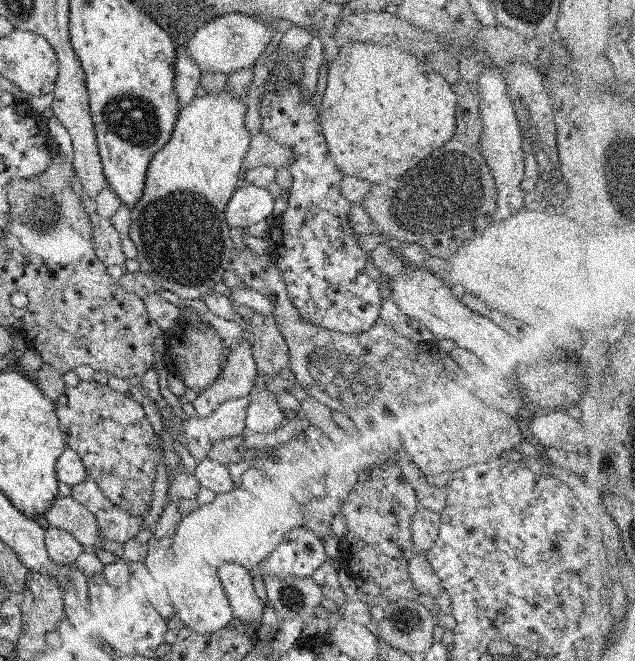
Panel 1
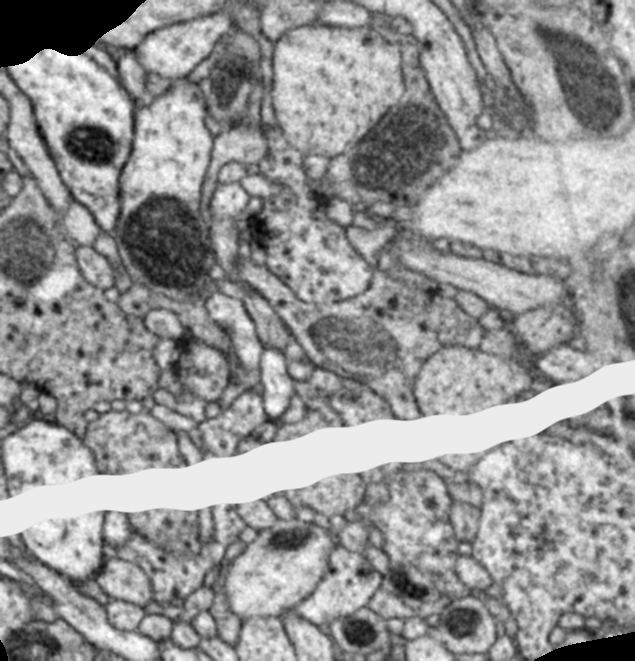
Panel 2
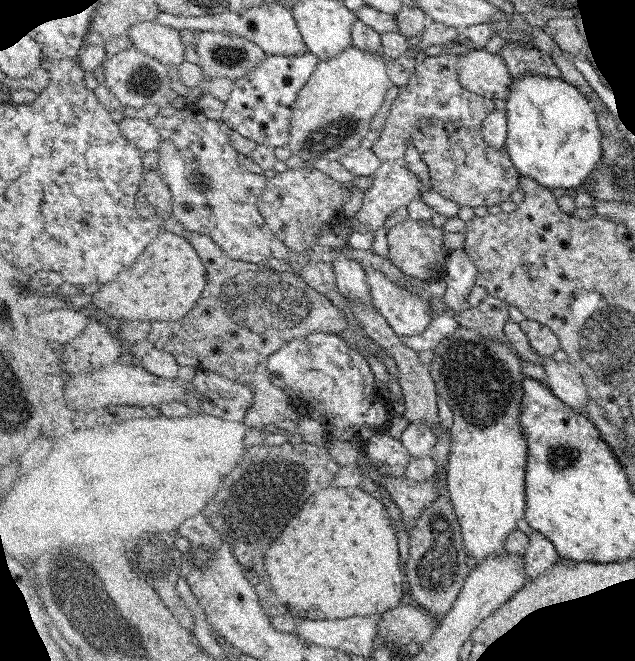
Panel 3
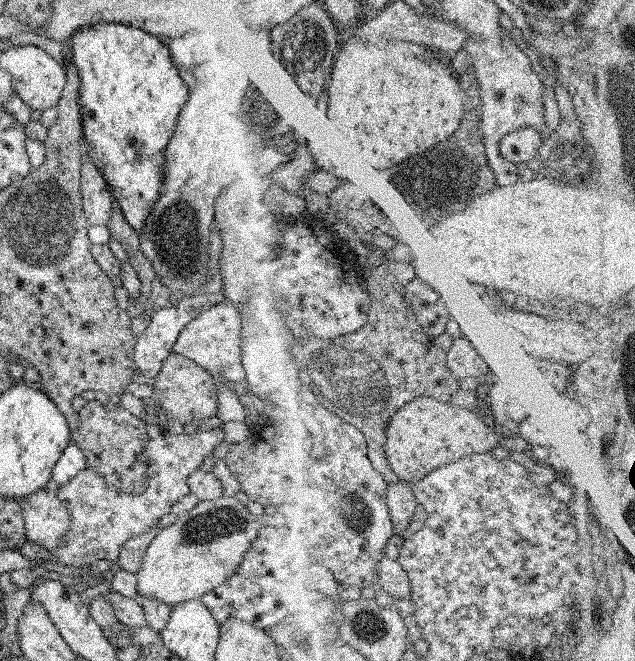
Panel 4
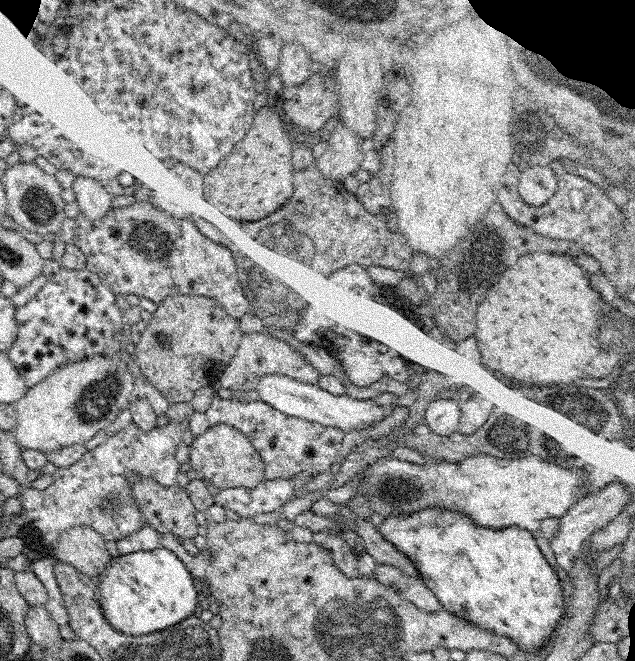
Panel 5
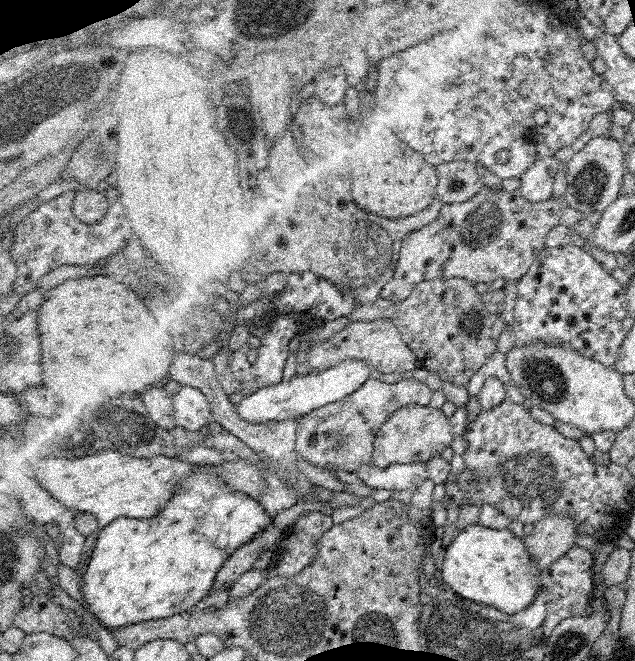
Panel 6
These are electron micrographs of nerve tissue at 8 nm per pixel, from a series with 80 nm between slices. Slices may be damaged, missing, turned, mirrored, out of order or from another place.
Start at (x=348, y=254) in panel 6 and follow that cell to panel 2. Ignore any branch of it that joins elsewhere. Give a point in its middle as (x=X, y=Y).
(x=382, y=337)

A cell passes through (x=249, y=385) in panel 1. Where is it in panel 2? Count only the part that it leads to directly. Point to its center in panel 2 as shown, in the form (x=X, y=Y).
(x=229, y=313)

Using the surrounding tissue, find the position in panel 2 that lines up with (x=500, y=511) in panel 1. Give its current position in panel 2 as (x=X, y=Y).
(x=535, y=487)

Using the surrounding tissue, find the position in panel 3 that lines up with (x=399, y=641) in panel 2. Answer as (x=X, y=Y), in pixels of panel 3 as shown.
(x=198, y=58)

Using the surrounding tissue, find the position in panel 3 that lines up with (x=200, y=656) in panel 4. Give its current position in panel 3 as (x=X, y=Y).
(x=305, y=1)

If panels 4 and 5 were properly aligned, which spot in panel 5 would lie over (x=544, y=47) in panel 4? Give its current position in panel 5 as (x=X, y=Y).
(x=632, y=194)

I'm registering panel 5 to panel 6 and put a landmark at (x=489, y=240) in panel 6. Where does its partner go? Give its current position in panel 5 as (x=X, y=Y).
(x=144, y=260)

